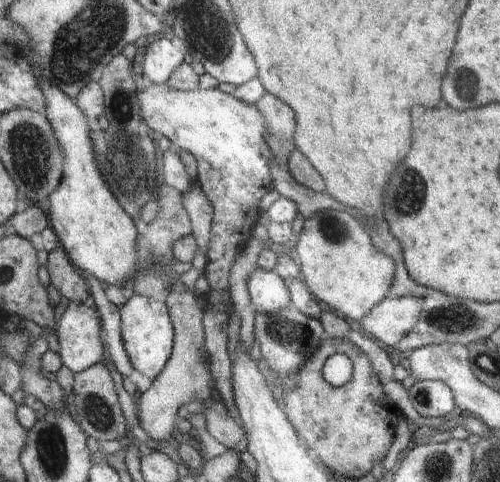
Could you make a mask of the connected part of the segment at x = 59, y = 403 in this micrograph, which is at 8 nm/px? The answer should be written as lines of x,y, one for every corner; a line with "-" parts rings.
36,338
31,351
27,352
23,365
20,366
23,381
22,390
36,396
47,410
60,411
67,401
65,389
56,381
40,377
41,358
48,350
47,339

